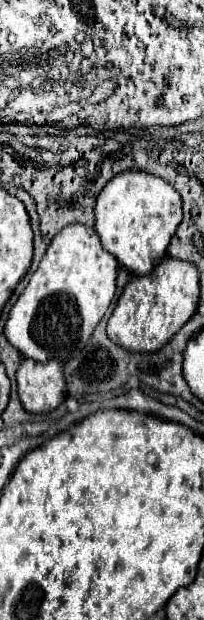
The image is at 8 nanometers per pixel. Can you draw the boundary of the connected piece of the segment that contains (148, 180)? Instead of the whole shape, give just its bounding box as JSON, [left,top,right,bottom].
[95,171,181,275]

